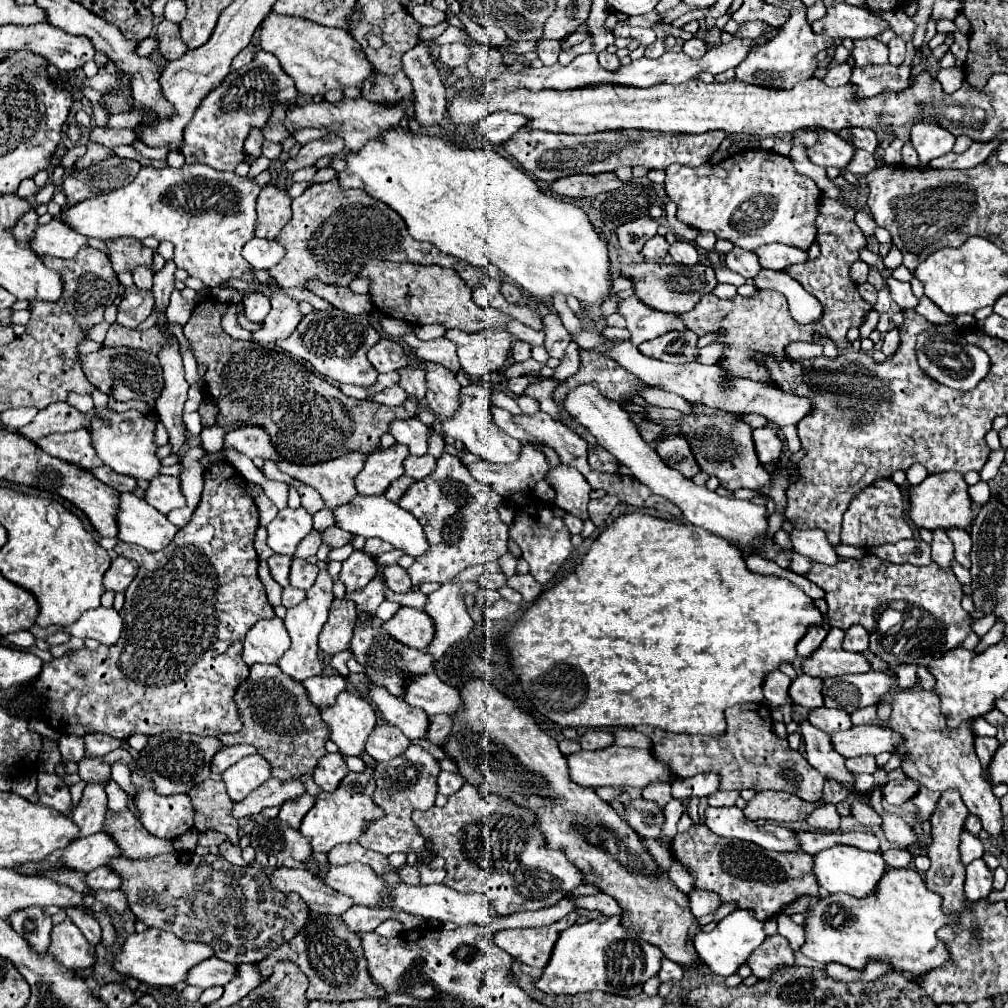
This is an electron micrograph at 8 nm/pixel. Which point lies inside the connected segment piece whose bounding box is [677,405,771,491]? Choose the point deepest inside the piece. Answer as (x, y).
(723, 447)

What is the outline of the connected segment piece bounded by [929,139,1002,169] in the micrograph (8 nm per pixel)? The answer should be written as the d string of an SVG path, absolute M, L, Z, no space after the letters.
M995 139L989 143L973 143L965 153L947 153L935 161L931 161L931 167L941 167L941 169L971 169L979 163L983 163L989 153L1002 143L1002 140Z

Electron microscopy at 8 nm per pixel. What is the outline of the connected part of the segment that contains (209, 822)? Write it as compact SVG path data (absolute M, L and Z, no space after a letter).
M205 779L189 791L193 807L195 807L195 829L197 831L219 831L231 839L231 843L239 843L239 819L231 815L231 807L235 801L227 795L223 781Z

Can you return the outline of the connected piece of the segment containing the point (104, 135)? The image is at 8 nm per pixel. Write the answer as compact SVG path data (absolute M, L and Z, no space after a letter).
M93 127L89 133L89 143L97 143L97 145L103 145L107 149L115 149L121 145L133 145L135 143L135 131L133 129Z

